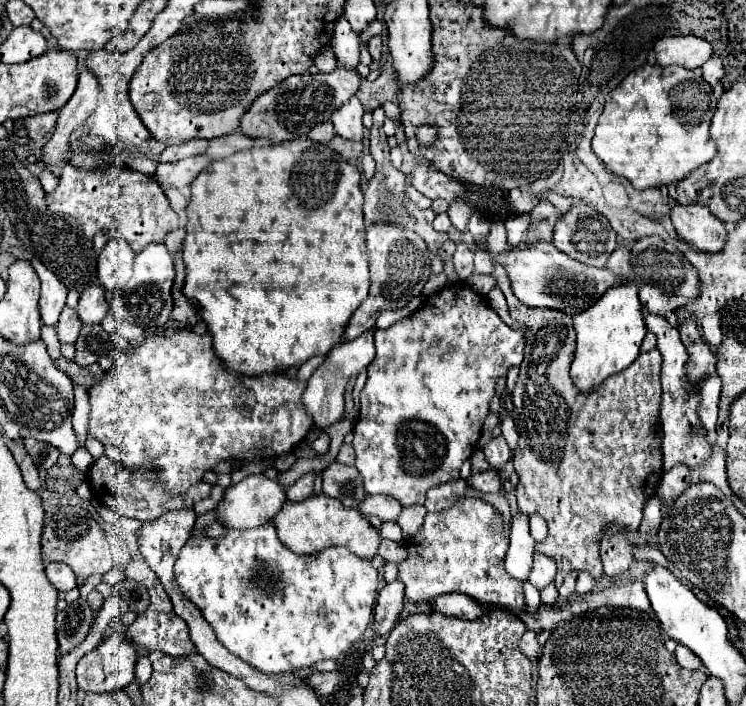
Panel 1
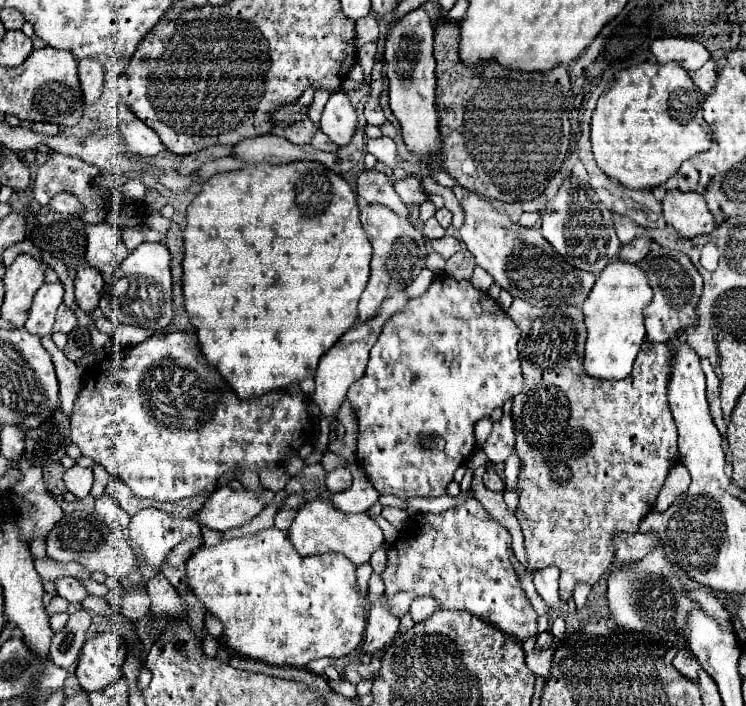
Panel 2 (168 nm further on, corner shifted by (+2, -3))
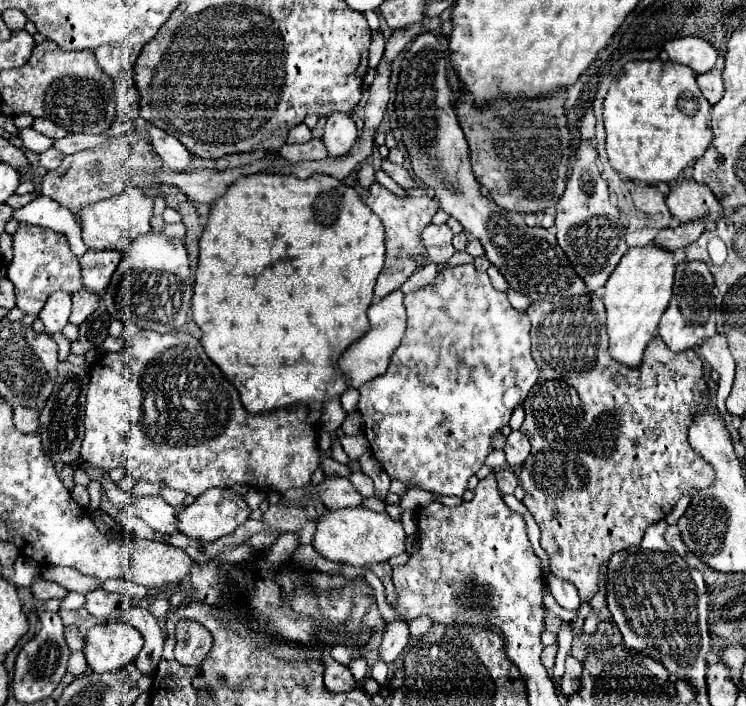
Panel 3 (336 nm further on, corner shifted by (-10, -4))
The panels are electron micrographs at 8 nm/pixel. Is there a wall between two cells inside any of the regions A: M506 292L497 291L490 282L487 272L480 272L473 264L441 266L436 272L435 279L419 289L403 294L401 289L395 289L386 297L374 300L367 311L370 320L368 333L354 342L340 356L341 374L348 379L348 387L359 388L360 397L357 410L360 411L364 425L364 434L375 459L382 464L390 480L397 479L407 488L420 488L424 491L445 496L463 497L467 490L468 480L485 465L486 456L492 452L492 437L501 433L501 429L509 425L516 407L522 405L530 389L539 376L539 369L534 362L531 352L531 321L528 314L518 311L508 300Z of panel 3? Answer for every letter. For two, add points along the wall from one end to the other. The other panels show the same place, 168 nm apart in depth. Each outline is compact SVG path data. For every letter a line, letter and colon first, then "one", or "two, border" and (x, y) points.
A: two, border (403, 294), (406, 325), (399, 345), (392, 353), (386, 371), (358, 387)

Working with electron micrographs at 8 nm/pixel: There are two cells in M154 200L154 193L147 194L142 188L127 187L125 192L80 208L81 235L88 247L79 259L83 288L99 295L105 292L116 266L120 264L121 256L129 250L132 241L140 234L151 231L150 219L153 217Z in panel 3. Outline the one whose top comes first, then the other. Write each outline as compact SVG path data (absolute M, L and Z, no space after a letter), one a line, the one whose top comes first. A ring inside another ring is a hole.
M127 187L125 192L104 198L91 205L80 208L81 235L88 249L117 249L121 255L129 250L129 245L140 234L151 231L150 219L153 217L154 193L147 194L142 188Z
M87 249L79 259L83 288L102 295L120 264L121 256L117 249Z

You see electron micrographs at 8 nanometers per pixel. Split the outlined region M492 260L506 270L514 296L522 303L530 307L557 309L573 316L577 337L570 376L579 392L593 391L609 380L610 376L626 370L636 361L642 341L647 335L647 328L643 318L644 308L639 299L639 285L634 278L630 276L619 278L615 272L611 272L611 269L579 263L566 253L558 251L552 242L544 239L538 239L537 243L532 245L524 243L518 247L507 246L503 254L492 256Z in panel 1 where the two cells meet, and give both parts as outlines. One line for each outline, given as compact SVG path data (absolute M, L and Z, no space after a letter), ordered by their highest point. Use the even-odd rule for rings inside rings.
M538 239L532 245L507 246L503 254L492 256L506 270L511 288L522 303L530 307L557 309L574 316L598 302L606 289L619 283L619 276L611 269L598 268L579 263L558 251L552 242Z
M630 276L619 278L619 283L606 289L598 302L573 316L576 332L575 352L570 376L579 392L591 392L609 380L610 376L626 370L640 353L640 346L647 335L639 299L639 285Z

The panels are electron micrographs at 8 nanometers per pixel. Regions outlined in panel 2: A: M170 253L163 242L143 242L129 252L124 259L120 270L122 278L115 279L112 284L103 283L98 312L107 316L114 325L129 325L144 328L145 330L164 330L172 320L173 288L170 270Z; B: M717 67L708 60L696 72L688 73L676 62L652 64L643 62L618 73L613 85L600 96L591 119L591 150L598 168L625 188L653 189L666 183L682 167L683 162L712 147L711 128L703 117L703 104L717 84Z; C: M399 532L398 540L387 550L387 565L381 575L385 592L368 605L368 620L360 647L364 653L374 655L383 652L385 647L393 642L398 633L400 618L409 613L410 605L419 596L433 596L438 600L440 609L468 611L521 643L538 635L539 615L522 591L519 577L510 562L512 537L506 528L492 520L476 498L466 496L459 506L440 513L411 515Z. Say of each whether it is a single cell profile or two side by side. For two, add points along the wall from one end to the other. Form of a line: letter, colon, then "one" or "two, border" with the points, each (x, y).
A: one
B: two, border (689, 73), (691, 80), (705, 97)
C: two, border (383, 594), (388, 598), (390, 610), (399, 619)

